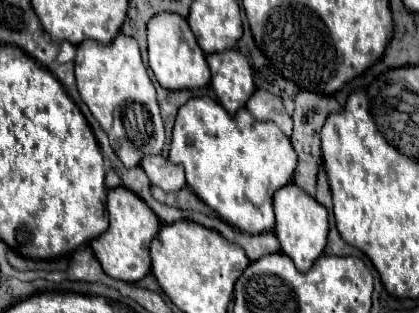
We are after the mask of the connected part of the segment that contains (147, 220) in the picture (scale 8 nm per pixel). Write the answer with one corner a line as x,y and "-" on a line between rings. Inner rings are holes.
111,188
107,194
107,212
109,212
109,228
91,240
91,248
101,262
103,270
117,280
137,282
151,270
149,244
157,236
161,228
161,220
153,214
153,210
127,188

